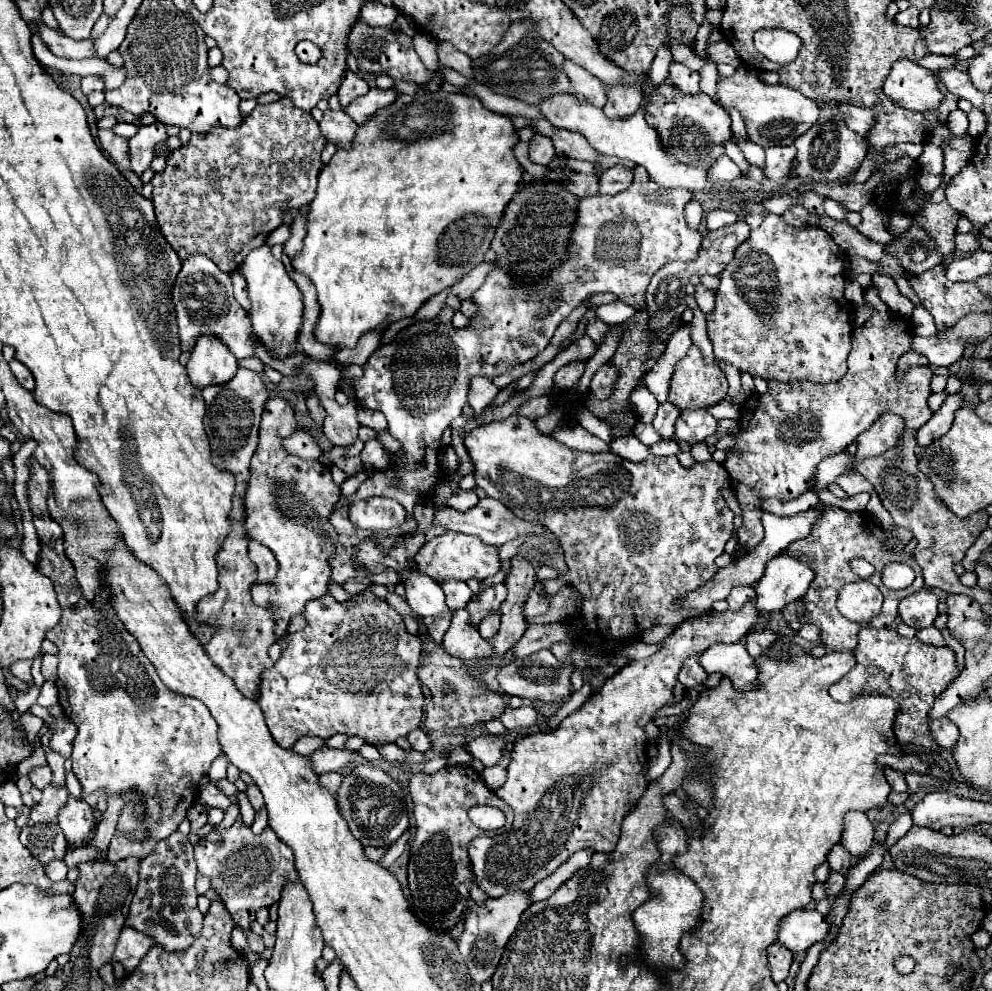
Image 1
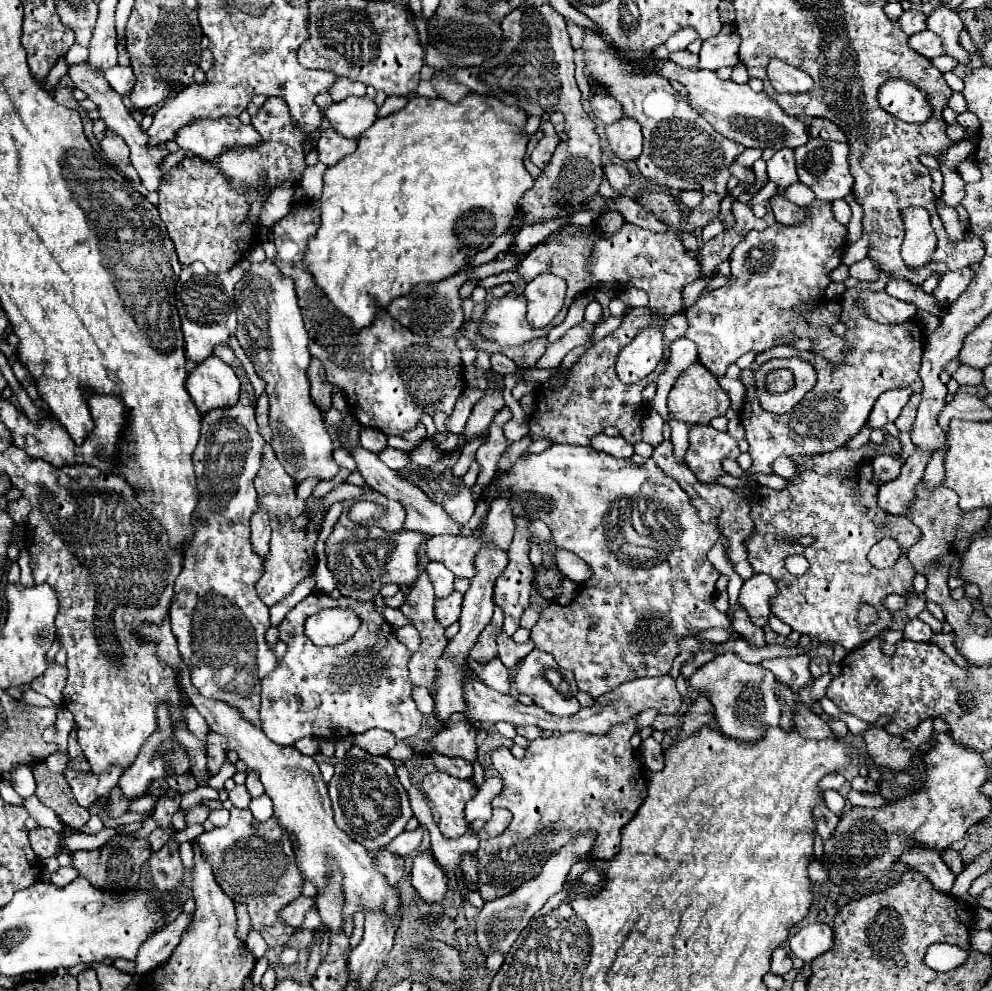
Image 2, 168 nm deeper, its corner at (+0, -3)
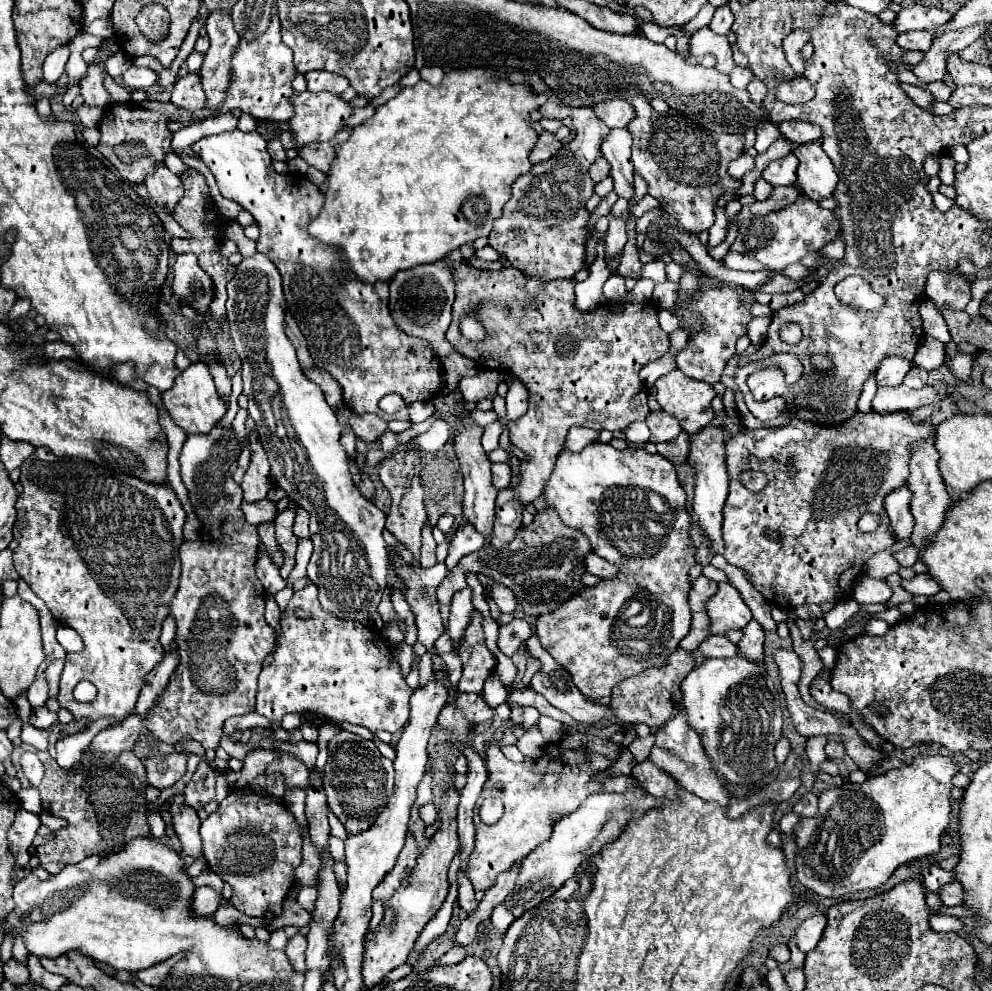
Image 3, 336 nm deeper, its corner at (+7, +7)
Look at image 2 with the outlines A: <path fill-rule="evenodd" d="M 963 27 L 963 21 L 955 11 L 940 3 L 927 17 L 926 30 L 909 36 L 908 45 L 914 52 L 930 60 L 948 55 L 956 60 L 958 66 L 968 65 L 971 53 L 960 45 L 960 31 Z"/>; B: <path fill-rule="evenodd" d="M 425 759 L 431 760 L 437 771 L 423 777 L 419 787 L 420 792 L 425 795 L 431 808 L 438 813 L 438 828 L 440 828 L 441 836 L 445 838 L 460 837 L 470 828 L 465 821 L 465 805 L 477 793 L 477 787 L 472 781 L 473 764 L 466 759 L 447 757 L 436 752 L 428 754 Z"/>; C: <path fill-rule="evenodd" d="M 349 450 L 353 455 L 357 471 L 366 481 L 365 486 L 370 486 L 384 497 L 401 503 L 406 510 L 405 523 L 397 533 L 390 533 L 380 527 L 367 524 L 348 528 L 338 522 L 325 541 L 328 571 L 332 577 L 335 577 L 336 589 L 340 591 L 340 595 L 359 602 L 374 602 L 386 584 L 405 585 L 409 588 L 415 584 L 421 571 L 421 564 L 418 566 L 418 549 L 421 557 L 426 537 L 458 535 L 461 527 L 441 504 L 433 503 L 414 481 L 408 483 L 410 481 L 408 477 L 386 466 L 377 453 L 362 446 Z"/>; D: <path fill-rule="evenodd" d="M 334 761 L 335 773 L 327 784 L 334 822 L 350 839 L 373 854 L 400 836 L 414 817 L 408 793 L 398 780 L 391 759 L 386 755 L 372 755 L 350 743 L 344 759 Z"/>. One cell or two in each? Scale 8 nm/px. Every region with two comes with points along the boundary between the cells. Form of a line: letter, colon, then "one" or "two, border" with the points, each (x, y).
A: two, border (926, 28), (938, 37), (944, 54)
B: two, border (437, 770), (442, 770), (458, 778), (471, 780)
C: two, border (397, 532), (415, 530), (420, 531), (426, 536)
D: one

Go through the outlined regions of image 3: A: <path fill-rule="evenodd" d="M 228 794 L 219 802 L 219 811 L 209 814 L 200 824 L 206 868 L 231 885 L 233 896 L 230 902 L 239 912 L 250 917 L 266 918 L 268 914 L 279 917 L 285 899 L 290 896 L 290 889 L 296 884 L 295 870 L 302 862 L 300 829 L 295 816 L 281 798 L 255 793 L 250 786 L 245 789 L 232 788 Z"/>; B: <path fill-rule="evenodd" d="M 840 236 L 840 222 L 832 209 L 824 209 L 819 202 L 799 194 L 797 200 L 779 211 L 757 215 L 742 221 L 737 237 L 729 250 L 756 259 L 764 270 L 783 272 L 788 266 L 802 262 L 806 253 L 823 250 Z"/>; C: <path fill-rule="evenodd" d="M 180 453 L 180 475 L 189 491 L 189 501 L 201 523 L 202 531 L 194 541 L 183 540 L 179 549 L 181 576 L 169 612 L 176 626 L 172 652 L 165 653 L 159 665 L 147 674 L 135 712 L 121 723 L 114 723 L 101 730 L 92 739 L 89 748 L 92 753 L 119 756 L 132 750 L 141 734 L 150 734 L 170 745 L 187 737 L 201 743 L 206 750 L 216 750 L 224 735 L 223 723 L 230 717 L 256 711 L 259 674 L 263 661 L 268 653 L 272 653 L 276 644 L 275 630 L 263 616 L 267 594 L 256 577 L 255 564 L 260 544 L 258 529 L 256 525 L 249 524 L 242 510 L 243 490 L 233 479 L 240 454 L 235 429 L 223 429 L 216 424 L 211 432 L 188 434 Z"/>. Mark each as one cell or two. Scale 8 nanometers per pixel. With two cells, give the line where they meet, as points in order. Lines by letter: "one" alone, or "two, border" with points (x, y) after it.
A: one
B: one
C: two, border (174, 641), (179, 662), (155, 702), (155, 706), (142, 717), (134, 712)

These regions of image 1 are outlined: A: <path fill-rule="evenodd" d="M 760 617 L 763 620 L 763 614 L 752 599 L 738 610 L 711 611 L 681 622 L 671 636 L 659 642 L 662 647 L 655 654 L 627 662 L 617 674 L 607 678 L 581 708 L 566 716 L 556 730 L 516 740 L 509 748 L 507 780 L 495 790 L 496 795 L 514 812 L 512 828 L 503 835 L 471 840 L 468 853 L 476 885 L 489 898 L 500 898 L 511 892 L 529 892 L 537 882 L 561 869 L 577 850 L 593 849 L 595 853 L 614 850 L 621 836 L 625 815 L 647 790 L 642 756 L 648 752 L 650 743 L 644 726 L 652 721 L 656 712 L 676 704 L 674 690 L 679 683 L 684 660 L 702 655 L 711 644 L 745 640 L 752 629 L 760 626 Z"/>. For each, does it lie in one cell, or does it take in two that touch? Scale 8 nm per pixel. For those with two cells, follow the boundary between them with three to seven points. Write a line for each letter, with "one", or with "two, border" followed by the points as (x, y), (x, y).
A: one

